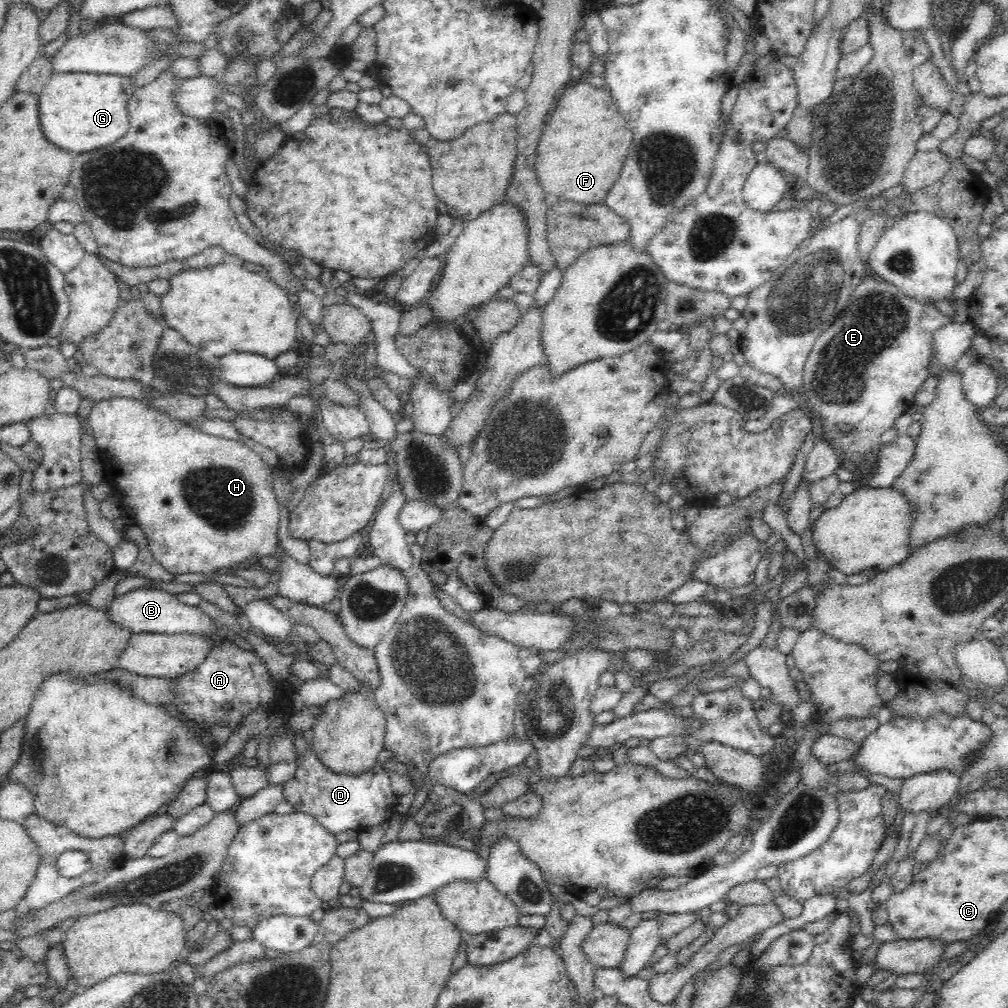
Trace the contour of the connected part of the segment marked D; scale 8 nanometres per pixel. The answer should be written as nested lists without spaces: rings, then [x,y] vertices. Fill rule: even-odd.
[[[303,732],[294,734],[297,770],[294,778],[283,782],[284,800],[290,802],[294,811],[306,813],[320,823],[330,835],[337,835],[346,830],[365,829],[369,826],[388,822],[395,813],[394,806],[399,796],[392,790],[390,777],[382,765],[362,774],[334,773],[324,766],[315,750],[307,749]]]

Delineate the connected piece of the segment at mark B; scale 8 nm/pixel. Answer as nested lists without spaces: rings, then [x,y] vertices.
[[[136,588],[125,594],[118,595],[106,609],[110,621],[122,626],[131,633],[156,633],[156,634],[202,634],[209,637],[218,636],[219,627],[214,620],[204,613],[198,606],[190,606],[179,598],[162,589]]]

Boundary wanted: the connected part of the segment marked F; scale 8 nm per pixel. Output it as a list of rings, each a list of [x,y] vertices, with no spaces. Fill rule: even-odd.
[[[575,79],[560,93],[544,125],[544,134],[537,146],[535,170],[537,182],[545,194],[555,194],[562,201],[582,204],[602,203],[606,192],[618,180],[622,162],[632,140],[632,130],[624,126],[612,95],[587,81]]]

